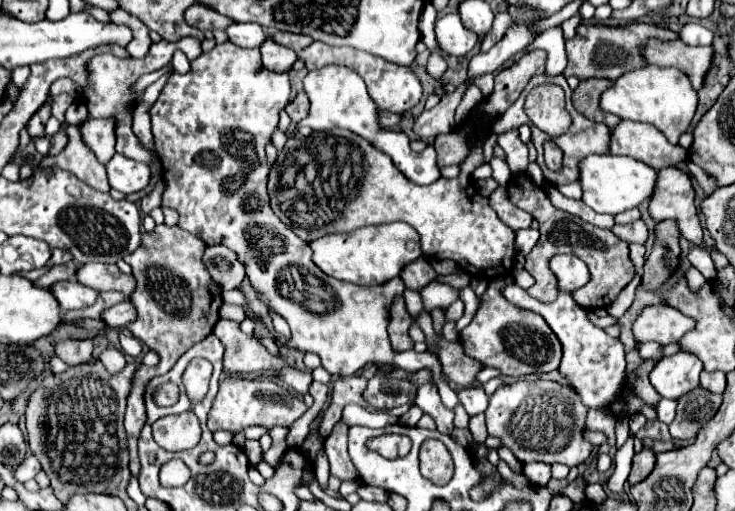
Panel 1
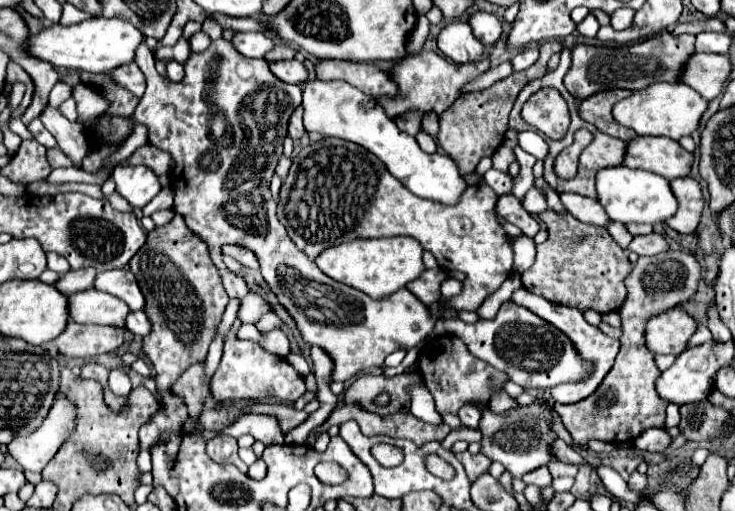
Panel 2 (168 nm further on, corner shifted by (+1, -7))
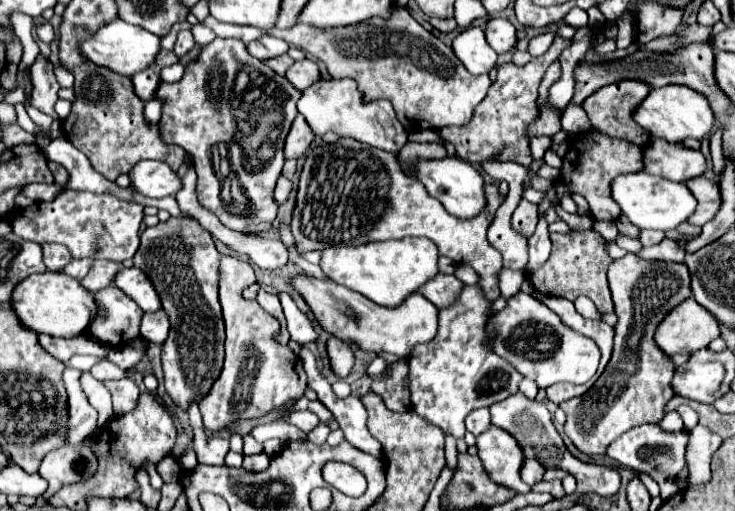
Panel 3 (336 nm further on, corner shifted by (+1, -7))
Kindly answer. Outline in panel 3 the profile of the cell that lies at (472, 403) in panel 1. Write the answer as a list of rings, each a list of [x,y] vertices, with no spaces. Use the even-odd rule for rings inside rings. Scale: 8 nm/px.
[[[477,409],[477,411],[471,411],[465,419],[465,425],[467,425],[467,431],[473,433],[475,437],[481,435],[485,431],[485,427],[491,427],[489,423],[489,409]]]

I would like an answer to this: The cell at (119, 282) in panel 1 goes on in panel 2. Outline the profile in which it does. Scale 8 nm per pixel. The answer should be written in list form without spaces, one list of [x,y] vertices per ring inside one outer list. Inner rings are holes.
[[[113,269],[113,271],[97,273],[97,279],[95,279],[93,287],[99,289],[99,291],[105,291],[109,295],[119,297],[121,301],[125,301],[129,305],[131,311],[139,311],[145,305],[143,293],[137,287],[135,277],[125,269]]]

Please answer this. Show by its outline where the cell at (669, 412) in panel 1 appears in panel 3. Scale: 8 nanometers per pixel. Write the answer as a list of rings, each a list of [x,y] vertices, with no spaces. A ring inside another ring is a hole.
[[[681,405],[677,411],[679,411],[679,415],[683,417],[685,427],[693,429],[693,427],[699,423],[699,415],[697,415],[697,411],[695,411],[693,407],[689,407],[689,405]]]

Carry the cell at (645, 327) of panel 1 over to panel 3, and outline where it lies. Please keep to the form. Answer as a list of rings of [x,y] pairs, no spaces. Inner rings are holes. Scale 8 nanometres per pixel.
[[[693,297],[677,305],[657,327],[655,341],[667,353],[695,353],[719,337],[717,319]]]

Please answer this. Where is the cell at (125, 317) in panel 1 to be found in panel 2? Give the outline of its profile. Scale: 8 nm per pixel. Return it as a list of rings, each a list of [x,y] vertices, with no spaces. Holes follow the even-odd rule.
[[[131,311],[131,313],[127,315],[127,319],[125,319],[125,329],[131,331],[133,335],[143,337],[143,335],[147,335],[147,333],[151,331],[151,325],[149,325],[149,321],[145,319],[145,313],[143,313],[143,311]]]

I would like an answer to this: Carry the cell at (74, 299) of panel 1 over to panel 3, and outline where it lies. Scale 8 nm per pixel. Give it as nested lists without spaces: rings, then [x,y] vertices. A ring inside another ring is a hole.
[[[109,285],[95,293],[95,301],[107,311],[105,317],[95,317],[89,325],[89,331],[97,341],[109,347],[123,347],[139,337],[143,311],[131,297],[115,285]]]

